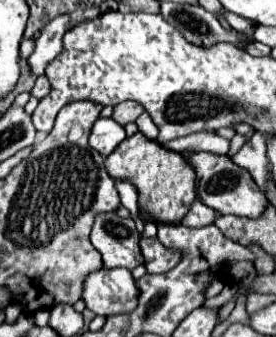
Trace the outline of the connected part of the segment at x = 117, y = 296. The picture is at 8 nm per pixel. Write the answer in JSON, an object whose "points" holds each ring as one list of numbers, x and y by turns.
{"points":[[101,269,87,277,83,299,95,315,131,313,139,305,137,281,129,269]]}

